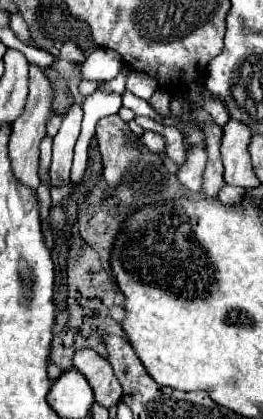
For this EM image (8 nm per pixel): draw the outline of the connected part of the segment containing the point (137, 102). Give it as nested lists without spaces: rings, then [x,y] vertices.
[[[125,91],[125,93],[121,95],[121,99],[123,99],[123,105],[125,105],[127,109],[131,109],[131,111],[135,113],[135,116],[155,117],[155,121],[159,124],[163,123],[163,117],[159,115],[157,111],[153,111],[153,109],[149,107],[149,103],[147,103],[147,101],[143,101],[143,99],[135,97],[133,93]]]

